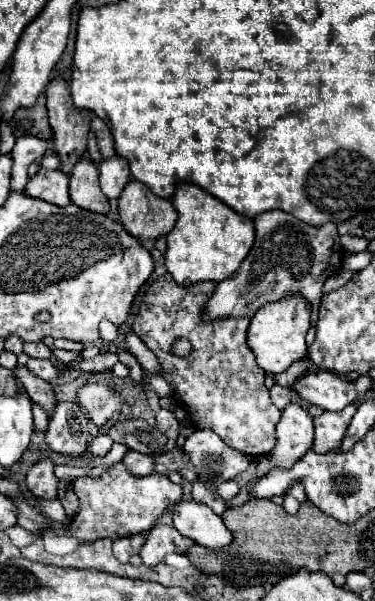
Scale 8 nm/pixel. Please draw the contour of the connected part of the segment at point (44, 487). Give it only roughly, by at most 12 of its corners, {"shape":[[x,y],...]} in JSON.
{"shape":[[48,458],[28,468],[26,486],[36,498],[54,500],[58,478]]}

